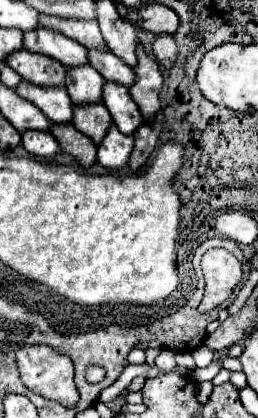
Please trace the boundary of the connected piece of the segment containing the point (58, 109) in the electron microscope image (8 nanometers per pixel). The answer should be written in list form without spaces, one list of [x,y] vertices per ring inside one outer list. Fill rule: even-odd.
[[[20,81],[16,93],[34,103],[52,123],[72,121],[72,101],[66,89],[38,89],[38,85],[26,85],[26,81]]]

